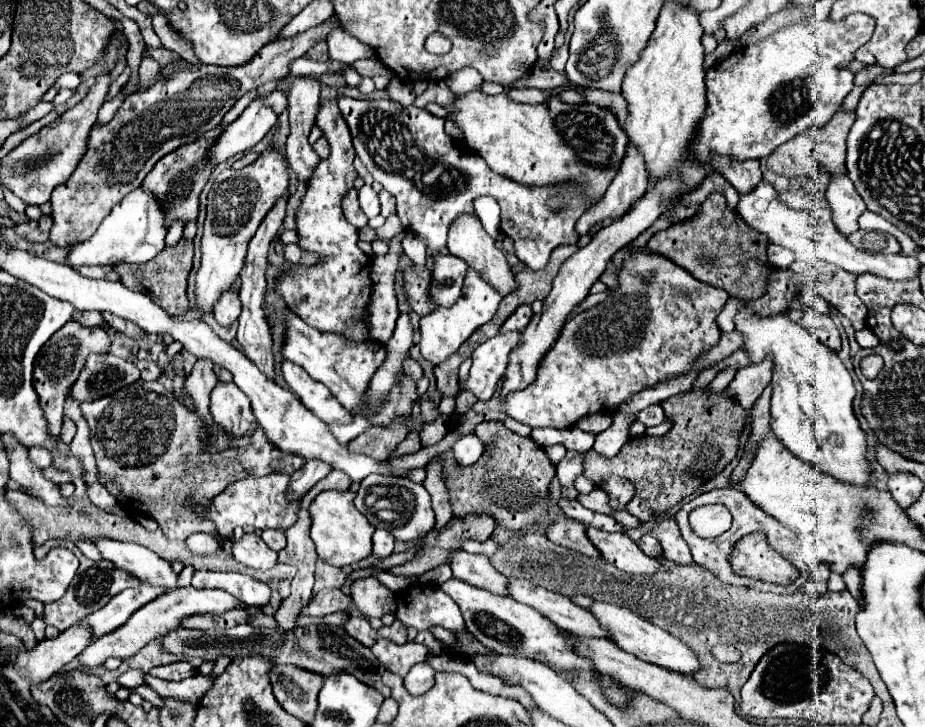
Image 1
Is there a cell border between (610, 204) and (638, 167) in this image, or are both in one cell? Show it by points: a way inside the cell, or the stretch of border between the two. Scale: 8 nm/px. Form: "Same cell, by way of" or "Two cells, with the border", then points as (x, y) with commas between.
Same cell, by way of (623, 179)

